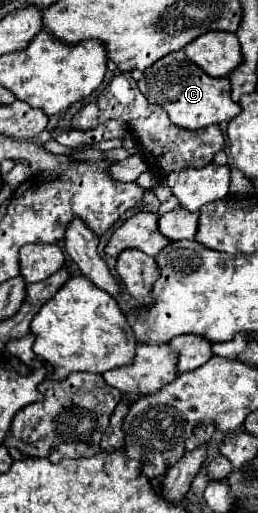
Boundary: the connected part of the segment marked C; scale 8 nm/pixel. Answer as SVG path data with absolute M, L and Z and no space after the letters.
M183 51L169 53L153 63L145 71L145 77L139 81L139 89L147 97L147 101L161 105L167 111L169 119L183 129L203 129L207 125L227 123L237 113L241 113L241 107L231 101L229 79L207 75L193 61L189 61Z

